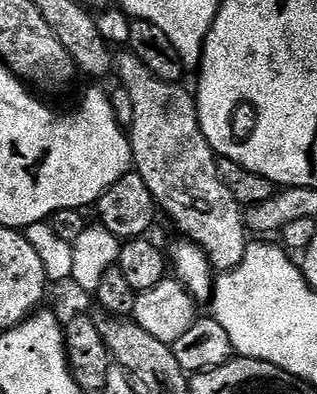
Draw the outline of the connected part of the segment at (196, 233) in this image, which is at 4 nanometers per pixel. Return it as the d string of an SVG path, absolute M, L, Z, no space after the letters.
M132 53L118 54L115 59L115 75L131 93L131 105L135 105L135 121L127 128L129 148L133 151L133 167L136 174L147 181L147 189L155 197L158 208L169 214L169 219L182 231L181 235L190 243L196 243L209 258L214 272L220 273L235 270L244 259L250 240L245 239L245 211L235 197L231 197L231 189L223 185L217 168L218 156L212 145L207 141L203 129L199 125L196 98L181 83L168 83L157 79L143 61Z

